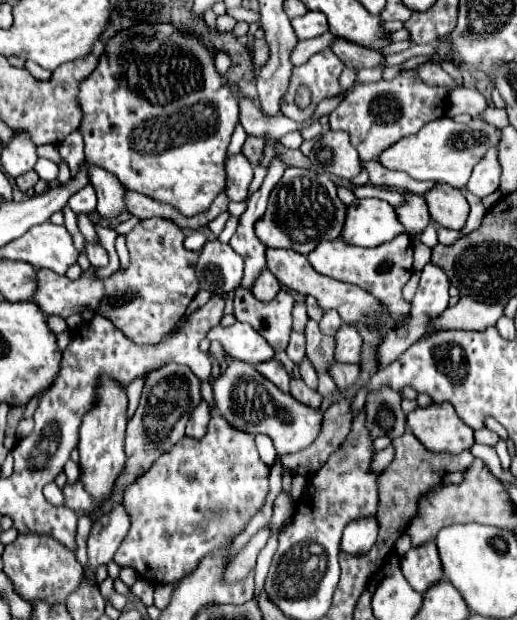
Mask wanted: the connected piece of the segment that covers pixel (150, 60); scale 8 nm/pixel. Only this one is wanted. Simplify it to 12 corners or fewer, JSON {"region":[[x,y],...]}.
{"region":[[173,22],[77,84],[85,160],[207,210],[239,104]]}

